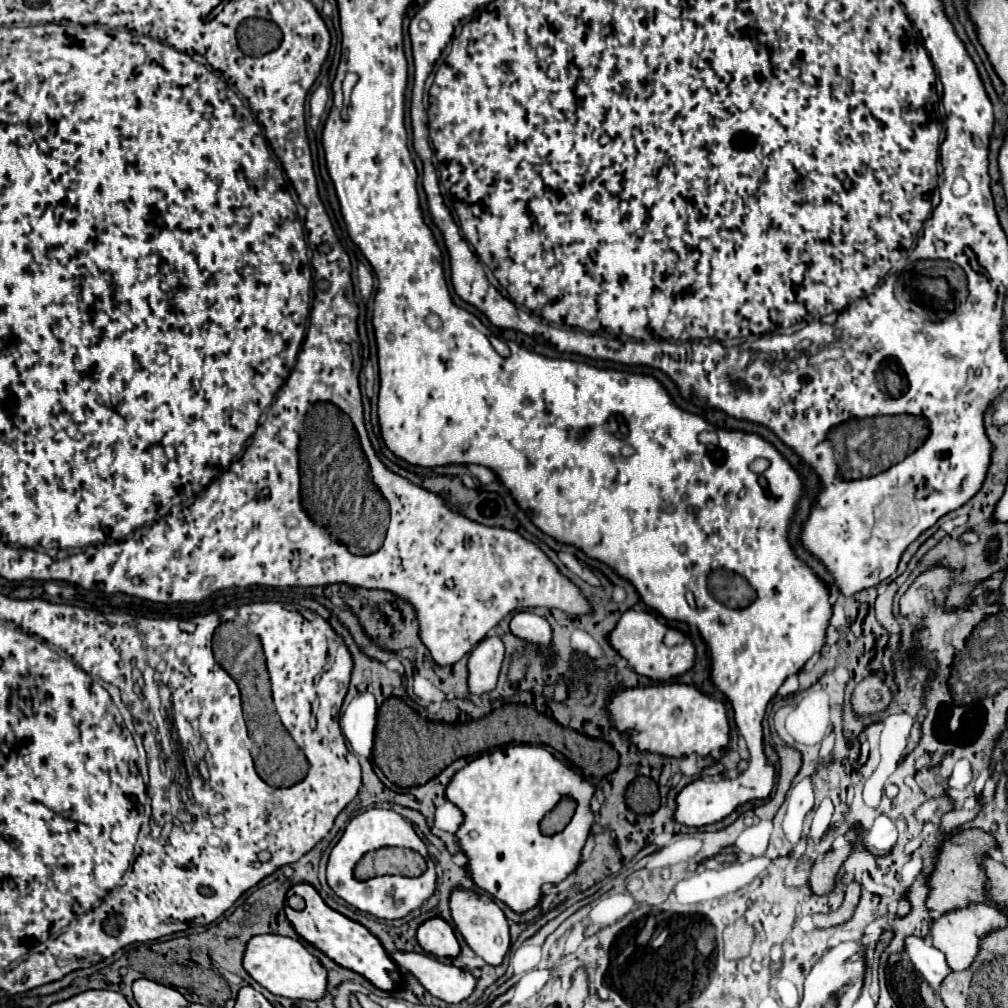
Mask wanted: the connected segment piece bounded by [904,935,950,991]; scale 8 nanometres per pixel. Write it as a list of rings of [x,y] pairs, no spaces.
[[[908,935],[904,939],[906,955],[910,957],[916,971],[922,973],[922,977],[932,985],[932,989],[938,991],[940,981],[950,973],[950,967],[944,959],[944,953],[940,953],[930,939],[922,939],[916,935]]]

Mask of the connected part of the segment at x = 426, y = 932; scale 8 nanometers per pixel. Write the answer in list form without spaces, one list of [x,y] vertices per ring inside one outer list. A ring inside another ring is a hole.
[[[432,917],[420,923],[416,937],[420,947],[436,957],[456,957],[460,953],[454,929],[442,917]]]

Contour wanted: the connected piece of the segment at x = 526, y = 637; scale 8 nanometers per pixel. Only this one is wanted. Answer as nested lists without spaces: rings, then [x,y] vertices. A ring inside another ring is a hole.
[[[528,611],[516,613],[510,621],[510,631],[520,641],[526,641],[538,647],[548,649],[552,643],[552,629],[548,621],[536,613],[528,613]]]

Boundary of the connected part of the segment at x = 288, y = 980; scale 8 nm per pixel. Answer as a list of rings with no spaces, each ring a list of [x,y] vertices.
[[[274,933],[252,937],[246,945],[244,969],[254,981],[258,981],[274,995],[284,995],[290,999],[320,999],[326,991],[324,965],[298,939],[292,937]]]

